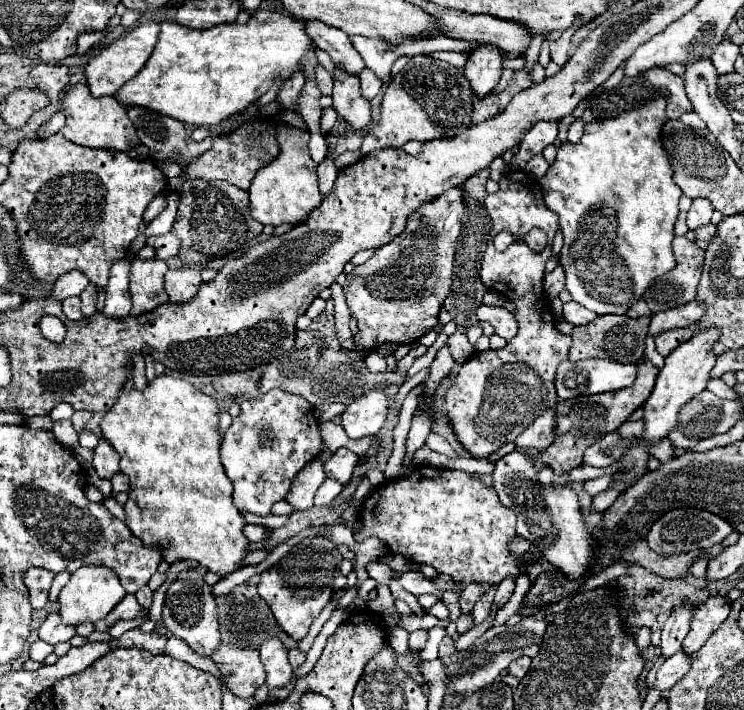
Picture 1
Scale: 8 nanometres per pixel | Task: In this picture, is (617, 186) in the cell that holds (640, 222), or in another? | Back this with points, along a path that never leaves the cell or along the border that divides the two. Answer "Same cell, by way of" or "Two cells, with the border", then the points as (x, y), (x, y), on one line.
Same cell, by way of (649, 222)

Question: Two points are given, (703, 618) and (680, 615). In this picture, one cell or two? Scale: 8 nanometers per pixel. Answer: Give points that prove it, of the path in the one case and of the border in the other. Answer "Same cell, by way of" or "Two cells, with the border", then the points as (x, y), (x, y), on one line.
Two cells, with the border (682, 651), (683, 640), (685, 640), (687, 634), (689, 633), (691, 618), (693, 618), (696, 606)

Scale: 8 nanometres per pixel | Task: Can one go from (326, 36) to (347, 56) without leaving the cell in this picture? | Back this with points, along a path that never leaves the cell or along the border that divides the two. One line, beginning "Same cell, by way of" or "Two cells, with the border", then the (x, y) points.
Same cell, by way of (344, 51)

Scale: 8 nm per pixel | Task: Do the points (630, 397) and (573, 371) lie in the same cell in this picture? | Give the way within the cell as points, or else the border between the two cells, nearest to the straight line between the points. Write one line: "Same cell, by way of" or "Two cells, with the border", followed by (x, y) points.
Two cells, with the border (560, 400), (573, 399), (584, 395), (602, 394), (603, 392), (616, 392), (629, 388), (629, 386), (633, 386), (637, 379), (637, 365)

